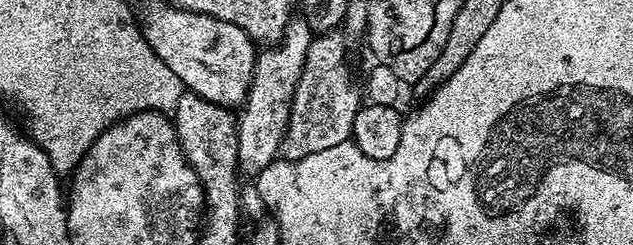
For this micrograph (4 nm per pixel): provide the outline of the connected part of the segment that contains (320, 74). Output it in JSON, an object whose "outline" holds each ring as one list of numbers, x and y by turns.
{"outline":[[320,34,316,41,307,45,307,67,293,96,282,145,283,155,289,161,295,162,306,154,349,143,354,118,362,107,362,96,360,92,356,93,356,84,344,69,344,46,345,37,340,34]]}

